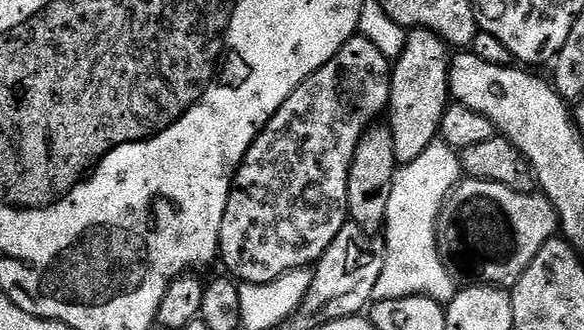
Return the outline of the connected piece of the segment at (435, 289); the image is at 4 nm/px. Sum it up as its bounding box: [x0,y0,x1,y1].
[372,141,462,303]

